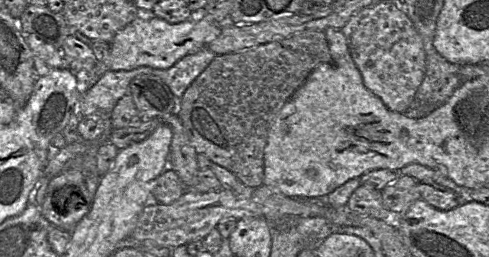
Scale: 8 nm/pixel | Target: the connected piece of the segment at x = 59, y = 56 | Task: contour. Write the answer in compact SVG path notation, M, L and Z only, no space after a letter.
M23 34L33 53L34 67L38 77L46 76L57 69L70 69L69 58L62 48L56 48L33 34Z

